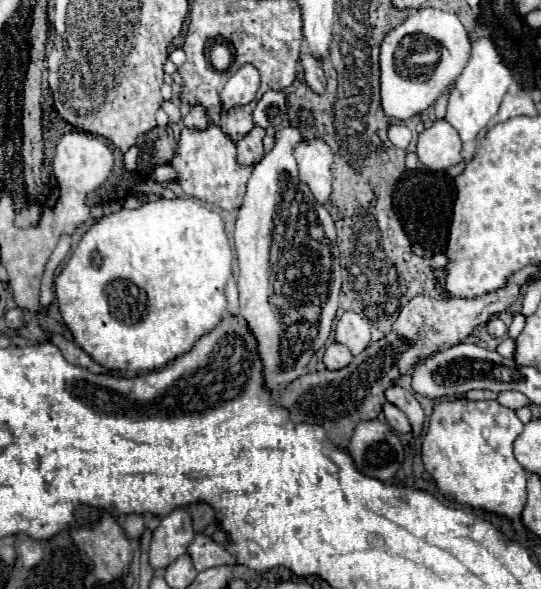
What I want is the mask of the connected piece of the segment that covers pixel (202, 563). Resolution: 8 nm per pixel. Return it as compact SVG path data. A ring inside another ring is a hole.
M196 535L196 539L188 547L188 555L190 555L190 559L194 563L194 569L198 573L206 571L210 567L216 567L216 565L234 563L234 555L230 555L224 549L224 545L214 543L208 537L204 537L204 535Z

